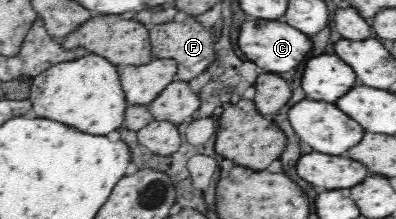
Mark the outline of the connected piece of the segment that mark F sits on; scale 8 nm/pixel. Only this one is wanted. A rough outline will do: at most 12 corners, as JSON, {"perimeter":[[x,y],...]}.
{"perimeter":[[196,22],[149,30],[154,59],[190,83],[214,62],[214,34]]}

